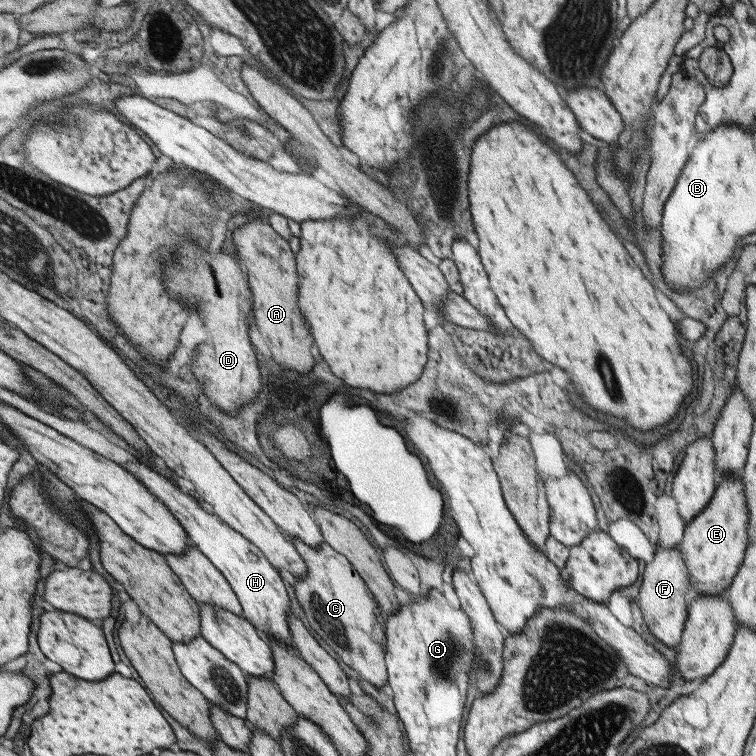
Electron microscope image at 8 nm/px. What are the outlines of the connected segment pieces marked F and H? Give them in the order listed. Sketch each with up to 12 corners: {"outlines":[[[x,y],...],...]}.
{"outlines":[[[656,549],[635,602],[649,632],[675,648],[688,618],[679,549]],[[139,462],[170,508],[267,641],[291,645],[287,592],[259,548],[200,498]]]}

